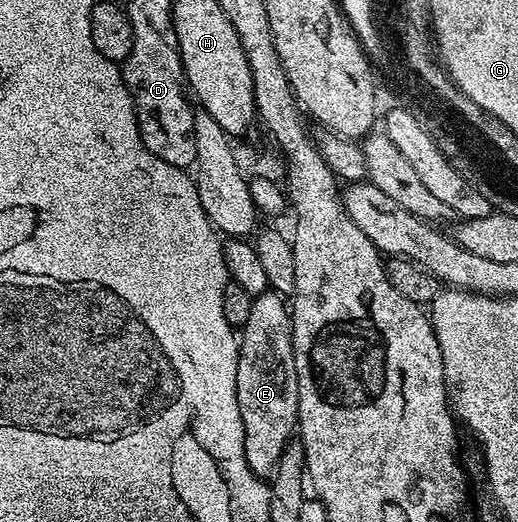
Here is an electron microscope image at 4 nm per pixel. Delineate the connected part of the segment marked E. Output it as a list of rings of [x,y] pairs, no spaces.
[[[268,291],[265,293],[256,293],[253,297],[252,311],[249,313],[249,319],[245,320],[241,326],[241,336],[239,342],[239,358],[237,359],[237,407],[241,411],[241,423],[245,431],[245,451],[247,452],[247,461],[251,464],[251,470],[261,478],[274,474],[275,464],[281,459],[285,447],[293,440],[297,433],[299,424],[299,388],[297,387],[297,367],[295,366],[295,356],[293,355],[293,339],[291,338],[291,311],[284,294]]]

